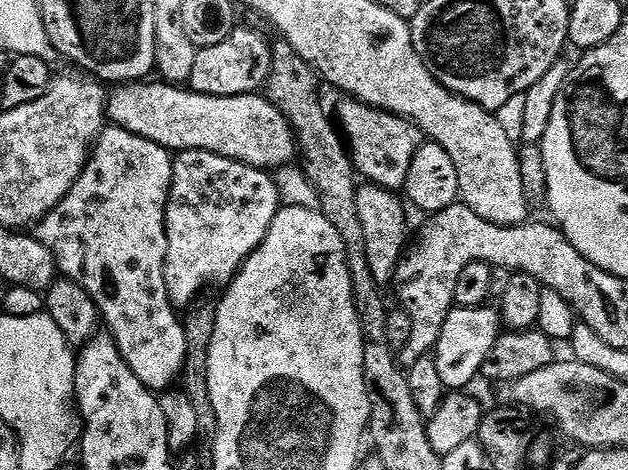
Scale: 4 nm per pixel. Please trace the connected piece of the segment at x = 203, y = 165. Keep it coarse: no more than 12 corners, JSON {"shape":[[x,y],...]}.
{"shape":[[173,157],[164,286],[230,283],[280,207],[269,171]]}

